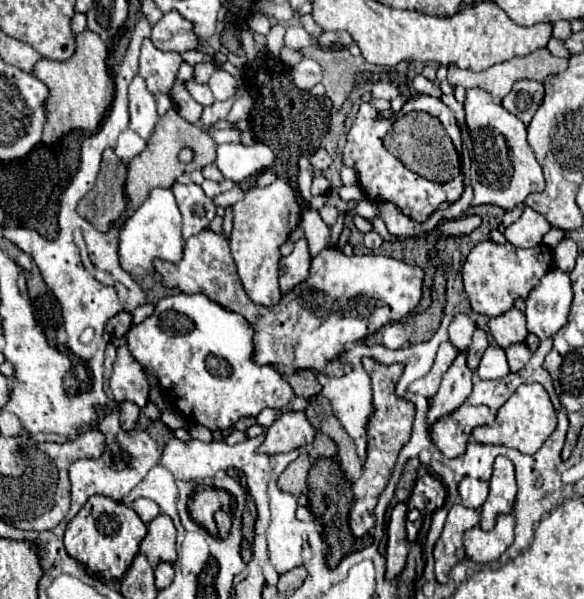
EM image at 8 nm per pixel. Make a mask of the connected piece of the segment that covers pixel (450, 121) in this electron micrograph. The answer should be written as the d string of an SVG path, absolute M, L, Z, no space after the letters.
M420 94L418 98L412 98L404 104L404 112L412 112L412 110L424 110L428 112L430 116L438 118L442 124L444 124L444 130L448 132L448 136L452 138L454 146L460 148L460 128L456 126L456 118L452 114L452 110L438 98L432 98L432 96L426 96L426 94Z

